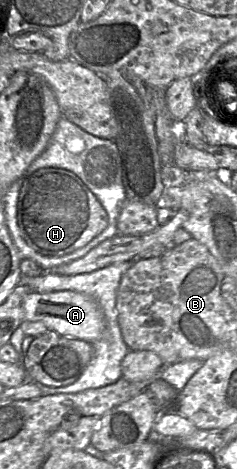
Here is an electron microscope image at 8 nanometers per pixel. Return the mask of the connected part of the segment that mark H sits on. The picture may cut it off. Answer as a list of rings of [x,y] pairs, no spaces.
[[[55,167],[36,170],[22,184],[17,201],[17,222],[26,243],[36,252],[51,257],[69,254],[100,234],[108,225],[108,215],[97,197],[73,172]]]

